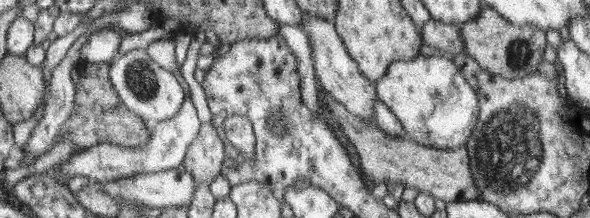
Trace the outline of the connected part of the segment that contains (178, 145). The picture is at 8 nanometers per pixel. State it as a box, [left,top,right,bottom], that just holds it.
[60,94,201,181]

